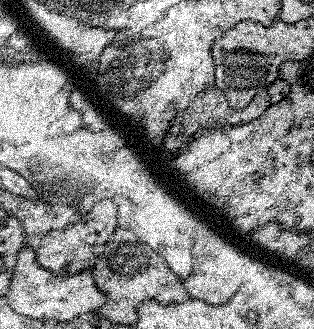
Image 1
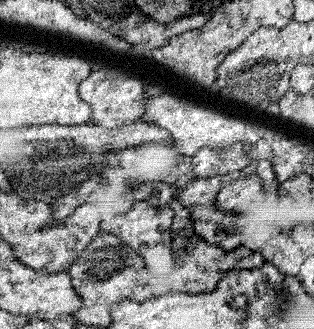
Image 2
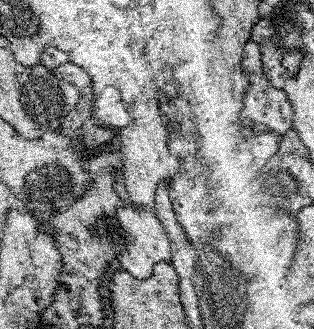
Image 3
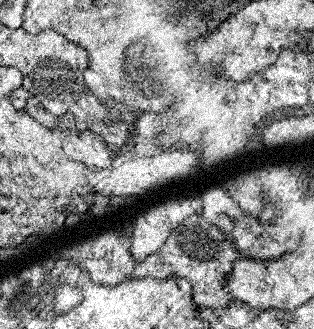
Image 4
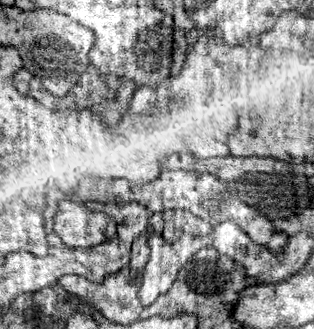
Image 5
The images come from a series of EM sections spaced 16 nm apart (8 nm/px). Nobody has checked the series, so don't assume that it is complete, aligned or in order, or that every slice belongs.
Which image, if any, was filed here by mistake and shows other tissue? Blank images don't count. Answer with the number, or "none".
none

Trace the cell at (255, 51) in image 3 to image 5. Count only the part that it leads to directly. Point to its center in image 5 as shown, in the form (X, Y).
(119, 300)

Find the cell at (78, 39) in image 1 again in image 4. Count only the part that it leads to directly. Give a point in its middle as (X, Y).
(253, 38)

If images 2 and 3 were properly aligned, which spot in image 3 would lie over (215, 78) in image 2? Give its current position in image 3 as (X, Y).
(37, 137)

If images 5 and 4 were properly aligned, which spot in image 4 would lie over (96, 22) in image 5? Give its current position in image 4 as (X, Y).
(89, 41)

